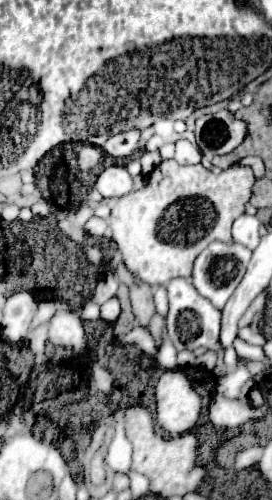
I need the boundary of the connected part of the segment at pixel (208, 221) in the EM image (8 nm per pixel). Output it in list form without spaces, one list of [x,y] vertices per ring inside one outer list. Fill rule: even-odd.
[[[162,161],[148,177],[146,185],[130,195],[118,199],[110,213],[112,241],[116,243],[126,269],[140,281],[148,285],[164,285],[174,277],[188,279],[192,273],[194,257],[214,239],[232,241],[230,225],[236,217],[244,213],[244,205],[252,195],[254,173],[248,167],[232,165],[220,175],[204,169],[202,165],[178,165],[176,161]]]

